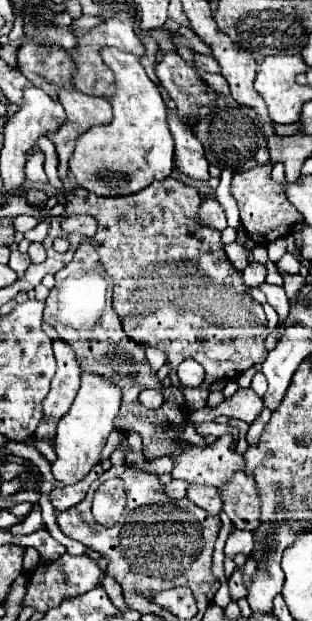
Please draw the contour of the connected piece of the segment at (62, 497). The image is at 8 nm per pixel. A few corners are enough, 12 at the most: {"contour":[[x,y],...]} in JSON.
{"contour":[[95,465],[79,485],[55,487],[51,503],[65,511],[83,501],[89,485],[103,475]]}

